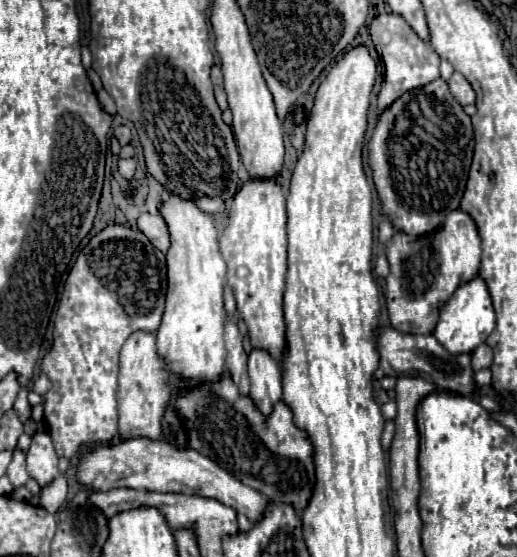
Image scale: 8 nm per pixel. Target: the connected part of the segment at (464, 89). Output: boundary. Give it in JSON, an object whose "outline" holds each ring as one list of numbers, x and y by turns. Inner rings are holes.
{"outline":[[454,72,454,74,452,74,452,78,448,80,448,86,450,86,452,96,454,96,462,106,476,102,476,94,474,94,470,82,468,82,460,72]]}

